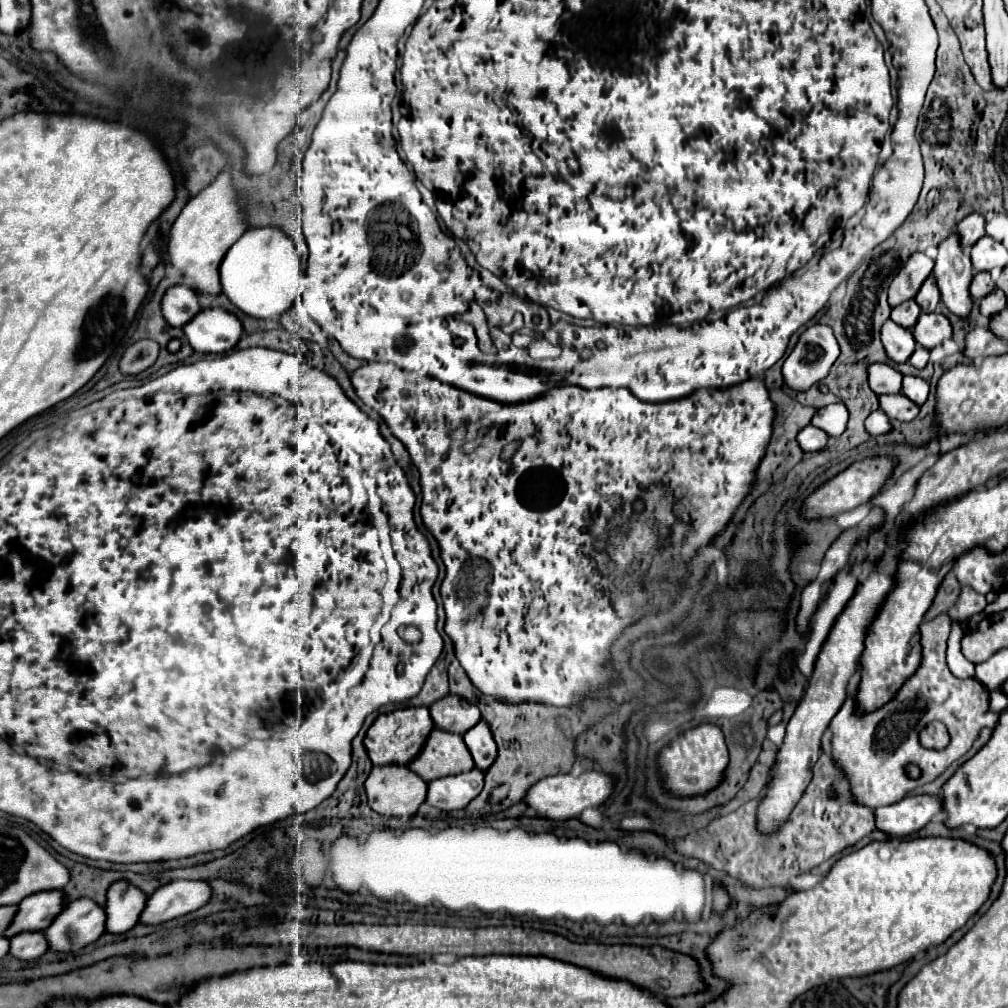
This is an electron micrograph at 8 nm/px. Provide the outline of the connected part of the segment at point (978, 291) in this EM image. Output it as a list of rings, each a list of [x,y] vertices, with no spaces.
[[[976,273],[976,275],[974,275],[970,291],[972,291],[972,297],[974,297],[976,301],[982,301],[982,299],[988,295],[988,291],[992,293],[994,289],[996,289],[996,283],[992,281],[990,273]]]

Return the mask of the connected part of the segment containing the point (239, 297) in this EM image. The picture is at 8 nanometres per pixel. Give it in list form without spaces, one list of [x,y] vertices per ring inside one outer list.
[[[260,227],[260,231],[246,231],[226,253],[220,265],[222,293],[246,315],[256,319],[278,319],[304,293],[306,273],[302,267],[302,253],[292,239],[276,227]]]

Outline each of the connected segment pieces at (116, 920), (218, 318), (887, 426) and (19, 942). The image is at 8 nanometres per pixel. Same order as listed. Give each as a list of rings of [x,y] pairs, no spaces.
[[[116,881],[108,889],[108,901],[106,901],[106,931],[108,933],[126,933],[132,929],[140,913],[146,907],[146,895],[142,889],[128,881]]]
[[[220,307],[202,309],[182,331],[192,349],[200,353],[226,353],[236,347],[244,333],[238,317]]]
[[[882,409],[874,411],[872,415],[868,415],[868,419],[866,419],[866,427],[868,427],[868,431],[870,431],[874,437],[878,437],[878,435],[886,435],[886,433],[892,431],[892,423],[890,423],[888,415],[886,415]]]
[[[24,931],[10,939],[10,953],[22,961],[36,961],[46,949],[48,941],[42,931]]]

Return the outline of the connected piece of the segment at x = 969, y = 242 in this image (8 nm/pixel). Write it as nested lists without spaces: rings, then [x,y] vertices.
[[[980,213],[966,215],[956,225],[956,233],[960,237],[962,247],[972,247],[980,237],[984,237],[984,217]]]

